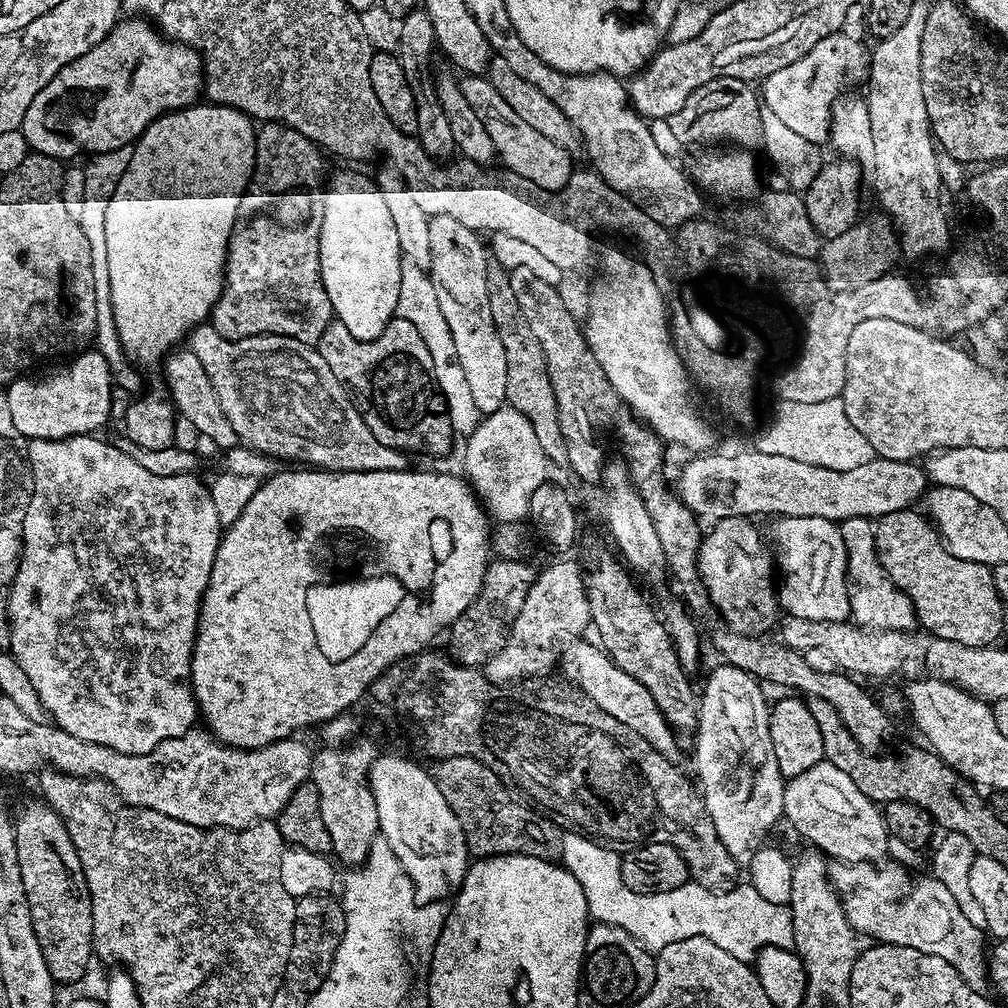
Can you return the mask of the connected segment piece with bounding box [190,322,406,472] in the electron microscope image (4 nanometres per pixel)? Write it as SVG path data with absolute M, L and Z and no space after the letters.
M208 322L199 324L198 327L192 329L190 333L191 340L190 350L198 358L198 362L202 362L202 370L206 370L206 374L214 386L214 394L218 398L226 418L230 418L230 426L241 445L254 448L256 451L271 456L280 462L283 462L283 460L297 460L300 463L297 465L311 466L313 469L327 470L329 472L398 472L405 467L405 453L396 448L382 446L378 442L378 438L374 438L374 434L370 434L366 422L360 416L360 409L350 399L349 393L344 385L340 383L340 380L334 378L334 370L330 370L330 366L326 366L326 358L322 358L322 354L315 347L285 336L255 336L254 338L242 338L241 340L227 340L219 336L212 329L211 323Z

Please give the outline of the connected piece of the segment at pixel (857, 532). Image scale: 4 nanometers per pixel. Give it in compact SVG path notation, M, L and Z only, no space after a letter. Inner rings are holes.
M854 517L839 523L843 545L847 552L847 582L848 601L851 604L849 615L857 627L865 630L879 630L887 632L913 631L917 625L916 612L909 596L905 594L884 568L885 563L881 555L878 556L876 547L875 525L871 519Z

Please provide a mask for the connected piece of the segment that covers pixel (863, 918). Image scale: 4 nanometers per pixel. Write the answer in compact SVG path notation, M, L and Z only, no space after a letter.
M832 862L827 865L826 871L828 879L832 881L836 887L836 893L840 895L840 905L846 914L846 918L850 922L850 926L861 937L869 936L869 941L879 942L881 944L897 944L898 946L910 946L914 950L922 950L922 954L934 954L938 958L946 958L946 962L950 962L950 966L954 966L954 970L958 970L958 974L962 974L962 978L970 987L977 990L983 989L990 980L990 956L986 951L986 944L984 948L984 940L986 941L985 929L974 926L974 922L970 922L966 918L966 914L962 914L962 910L958 910L958 902L954 902L954 896L950 894L950 890L946 890L946 886L942 886L942 882L938 882L936 877L931 874L925 874L916 884L916 900L911 900L908 895L912 892L912 880L908 877L908 872L900 864L888 864L889 862L881 863L877 866L875 863L870 864L841 864L839 862Z

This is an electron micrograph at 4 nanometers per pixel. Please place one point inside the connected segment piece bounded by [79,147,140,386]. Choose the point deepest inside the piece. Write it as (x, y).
(101, 176)

